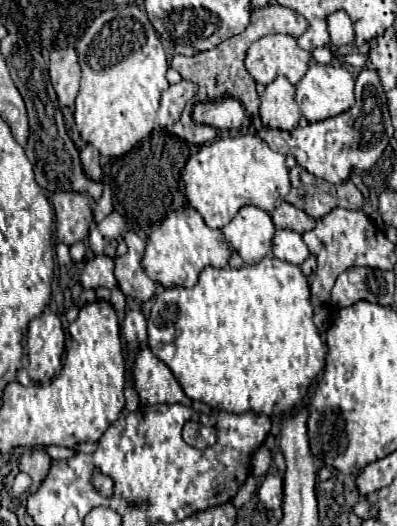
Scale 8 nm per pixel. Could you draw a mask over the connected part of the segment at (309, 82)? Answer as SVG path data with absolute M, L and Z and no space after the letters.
M313 64L297 84L297 102L309 122L325 120L355 104L353 76L343 66Z

